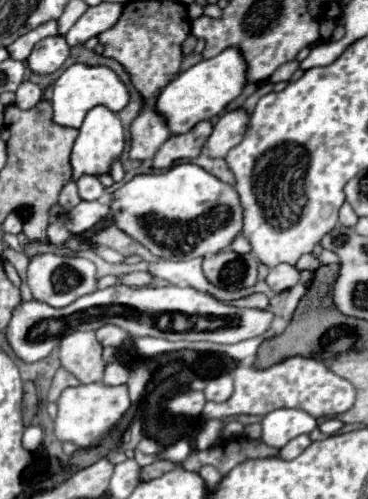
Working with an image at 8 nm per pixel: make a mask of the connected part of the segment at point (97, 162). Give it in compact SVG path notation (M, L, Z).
M98 105L86 115L86 119L78 131L80 131L80 135L72 147L72 157L70 157L72 181L78 181L82 175L96 175L96 177L108 175L112 169L112 163L120 159L120 155L124 153L124 147L126 147L124 127L122 127L118 115L108 111L106 107Z

